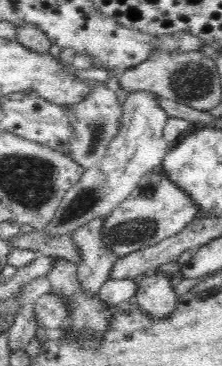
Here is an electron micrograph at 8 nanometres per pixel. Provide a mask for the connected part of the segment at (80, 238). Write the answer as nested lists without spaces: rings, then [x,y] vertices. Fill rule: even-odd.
[[[104,218],[92,219],[88,225],[78,227],[68,233],[80,250],[80,263],[76,263],[76,274],[82,286],[82,292],[88,296],[96,294],[108,281],[119,255],[110,250],[104,242]]]

